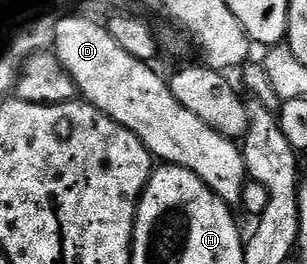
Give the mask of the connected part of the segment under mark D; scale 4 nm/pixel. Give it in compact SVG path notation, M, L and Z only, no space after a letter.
M65 19L55 27L55 54L75 81L80 98L97 111L126 127L153 156L171 167L182 167L199 177L224 203L241 203L247 174L242 148L234 140L223 137L203 125L195 113L183 109L175 101L168 82L160 79L150 64L131 57L111 37L108 26L89 19Z

